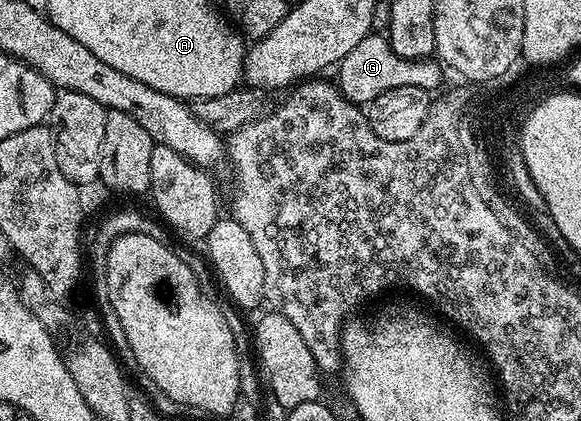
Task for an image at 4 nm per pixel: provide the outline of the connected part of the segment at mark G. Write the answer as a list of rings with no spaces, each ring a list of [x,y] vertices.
[[[370,34],[358,42],[336,65],[335,83],[341,89],[341,93],[348,100],[358,106],[368,106],[379,94],[387,90],[393,90],[399,86],[419,86],[426,90],[434,90],[441,84],[441,72],[443,68],[436,59],[408,60],[395,54],[395,50],[389,44],[388,39],[381,34]]]

